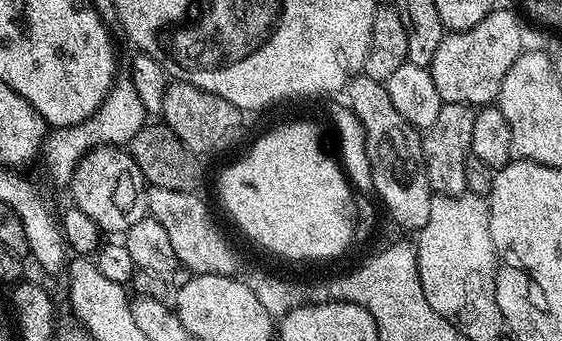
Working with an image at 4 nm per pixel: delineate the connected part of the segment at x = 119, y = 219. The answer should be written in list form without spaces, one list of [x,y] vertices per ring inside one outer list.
[[[92,147],[74,166],[68,180],[73,206],[88,213],[96,221],[99,231],[124,233],[136,225],[136,221],[147,218],[144,198],[148,184],[140,171],[140,166],[131,157],[129,150],[121,147]]]

